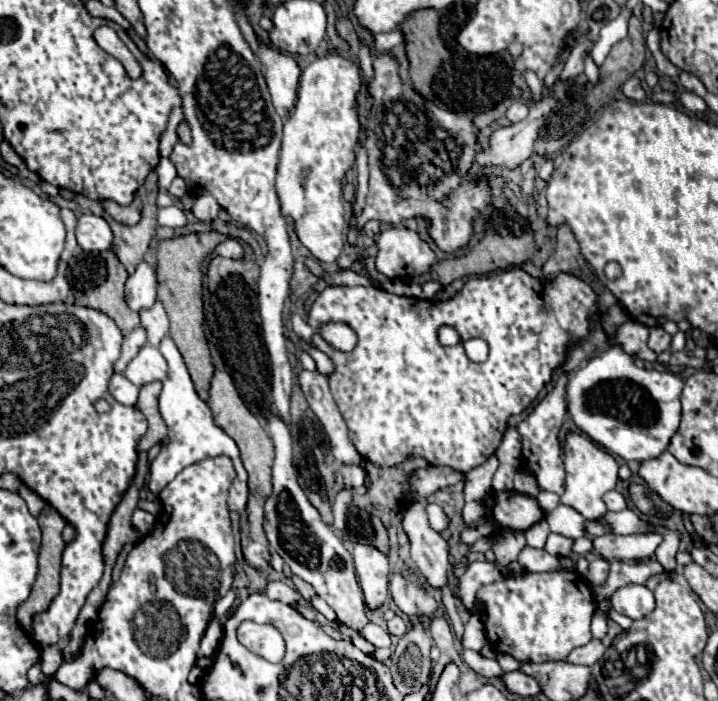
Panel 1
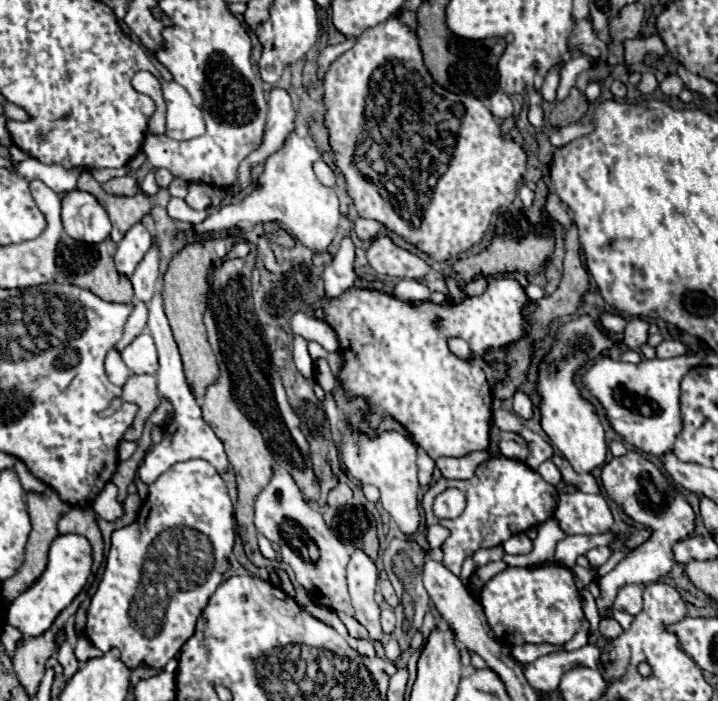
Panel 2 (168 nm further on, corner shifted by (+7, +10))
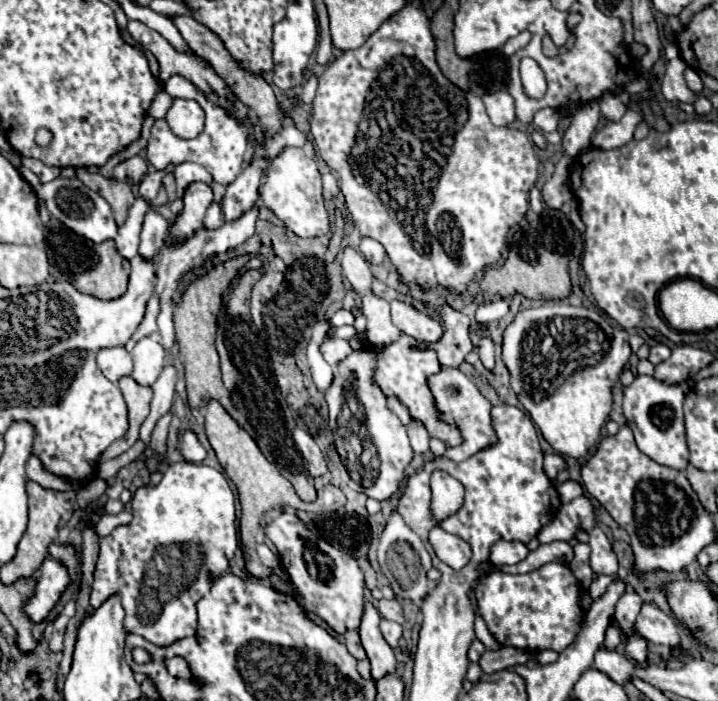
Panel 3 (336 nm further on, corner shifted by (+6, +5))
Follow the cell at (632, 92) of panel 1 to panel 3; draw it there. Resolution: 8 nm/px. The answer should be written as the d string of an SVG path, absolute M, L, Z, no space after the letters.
M613 91L601 95L599 105L601 105L601 113L603 113L607 119L611 119L611 121L619 121L619 119L625 115L625 111L627 111L627 107L621 103L619 95L613 93Z

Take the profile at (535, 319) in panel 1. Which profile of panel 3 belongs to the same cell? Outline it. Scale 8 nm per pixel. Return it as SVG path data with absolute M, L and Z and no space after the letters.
M401 333L397 341L393 341L389 345L383 345L383 347L377 347L375 351L369 345L367 349L371 353L375 353L373 381L375 381L377 387L381 387L381 391L387 397L397 397L409 409L409 415L425 425L425 429L429 431L431 437L441 439L447 449L457 447L457 445L463 443L463 435L457 427L443 421L441 413L435 407L435 397L433 397L431 389L427 387L427 379L431 375L439 373L439 369L441 369L439 361L437 361L437 353L435 353L435 349L421 349L419 345L421 345L421 341L417 341L417 339L413 339L405 333Z

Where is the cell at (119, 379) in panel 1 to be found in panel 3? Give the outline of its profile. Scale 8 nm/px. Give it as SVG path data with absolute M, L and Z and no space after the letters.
M123 347L101 349L101 353L97 355L97 365L111 383L117 383L125 375L131 375L133 369L131 357Z

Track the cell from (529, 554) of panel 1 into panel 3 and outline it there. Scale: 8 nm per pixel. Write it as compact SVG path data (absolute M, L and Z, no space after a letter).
M497 541L491 549L491 565L501 567L501 565L515 565L527 557L529 549L521 541Z

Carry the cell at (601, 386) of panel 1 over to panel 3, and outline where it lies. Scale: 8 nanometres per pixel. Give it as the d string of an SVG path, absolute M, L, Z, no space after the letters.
M637 375L635 381L623 389L623 415L633 429L639 451L643 451L659 465L679 471L685 471L689 465L689 449L685 445L683 425L683 399L687 391L687 381L667 385L649 375Z

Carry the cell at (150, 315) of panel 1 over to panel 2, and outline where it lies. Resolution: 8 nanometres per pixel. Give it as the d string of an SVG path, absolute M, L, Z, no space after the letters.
M152 238L152 246L150 250L144 254L144 260L140 260L140 264L136 266L136 272L132 274L132 286L134 286L134 296L142 302L150 302L150 298L156 292L156 282L158 282L158 260L160 260L160 252L158 252L158 244Z

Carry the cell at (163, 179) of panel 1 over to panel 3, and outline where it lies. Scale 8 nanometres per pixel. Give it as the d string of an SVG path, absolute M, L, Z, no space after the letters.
M137 197L135 203L129 209L129 217L125 221L123 227L119 227L119 235L115 239L117 243L117 251L123 259L133 259L137 255L139 249L139 233L141 233L141 225L145 219L145 213L151 209L151 203L143 197Z

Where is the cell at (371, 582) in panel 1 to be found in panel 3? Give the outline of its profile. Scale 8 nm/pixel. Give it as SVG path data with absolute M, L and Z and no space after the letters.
M365 601L359 635L361 635L361 645L367 651L367 657L371 661L371 675L377 679L395 671L395 653L389 647L389 643L383 639L379 631L379 621L381 621L381 615L377 607L371 601Z

